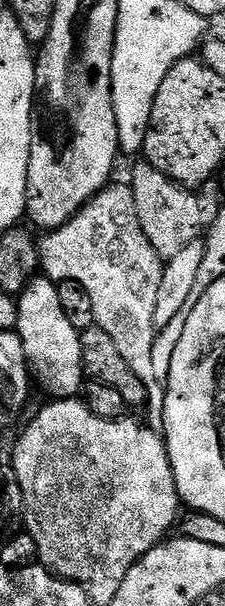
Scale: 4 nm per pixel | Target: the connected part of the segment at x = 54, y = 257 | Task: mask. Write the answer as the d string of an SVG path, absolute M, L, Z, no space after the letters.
M110 182L91 201L87 201L83 205L83 209L79 209L79 213L75 213L75 217L71 217L71 221L67 221L59 229L42 234L37 244L37 252L41 258L40 270L43 272L44 278L54 281L75 281L79 285L83 285L83 289L87 289L87 297L91 297L91 305L95 309L95 324L103 329L103 333L107 333L107 337L111 337L111 341L115 341L115 349L119 349L119 353L123 356L123 361L127 361L127 365L131 365L131 373L135 373L135 377L139 377L139 381L143 381L145 386L145 406L143 408L144 422L150 429L161 433L165 430L165 422L163 421L163 413L159 406L159 394L156 391L155 373L151 370L151 349L155 349L155 337L157 331L154 328L155 321L155 297L159 293L159 281L161 280L162 260L157 258L156 251L151 249L151 245L147 241L147 237L143 233L143 229L139 225L139 217L135 213L135 197L133 196L133 188L128 182L117 183Z

